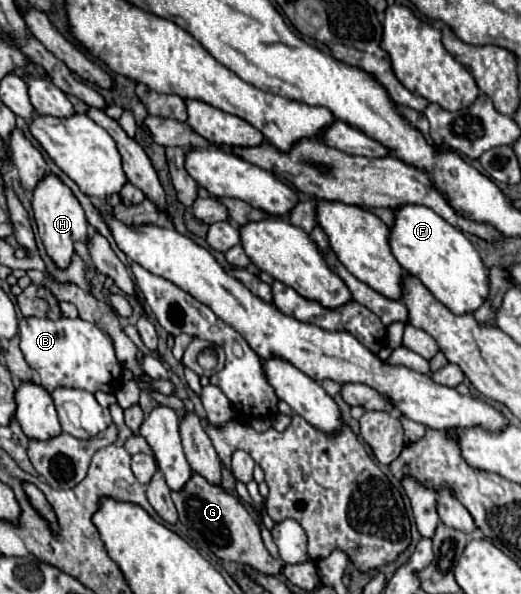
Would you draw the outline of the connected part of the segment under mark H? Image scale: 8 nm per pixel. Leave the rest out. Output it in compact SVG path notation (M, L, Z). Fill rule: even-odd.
M48 175L34 189L32 207L34 207L36 225L38 225L38 235L44 243L48 257L54 261L54 265L58 269L66 269L72 263L72 257L76 253L74 243L88 243L88 239L90 239L88 237L90 235L88 221L84 217L84 211L82 211L78 199L72 195L72 191L56 175Z

